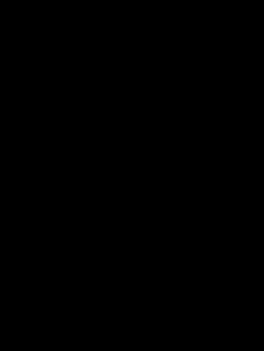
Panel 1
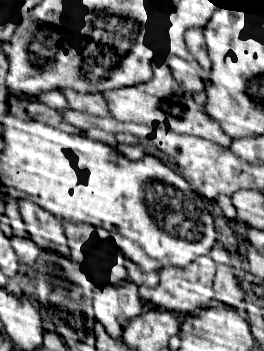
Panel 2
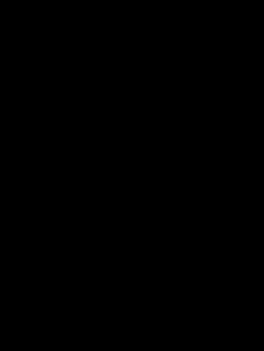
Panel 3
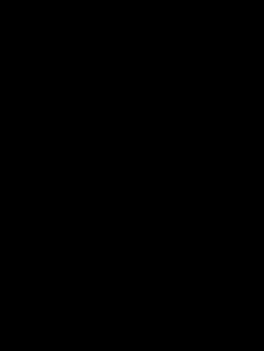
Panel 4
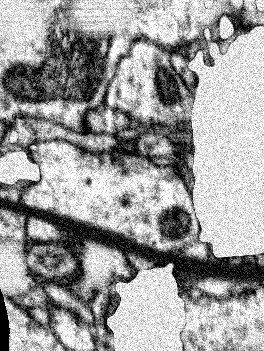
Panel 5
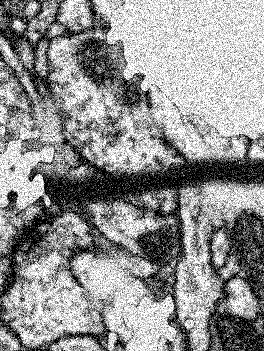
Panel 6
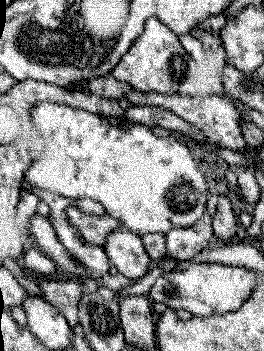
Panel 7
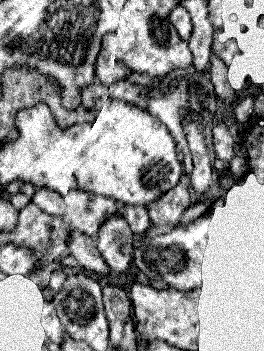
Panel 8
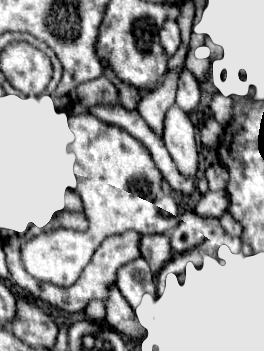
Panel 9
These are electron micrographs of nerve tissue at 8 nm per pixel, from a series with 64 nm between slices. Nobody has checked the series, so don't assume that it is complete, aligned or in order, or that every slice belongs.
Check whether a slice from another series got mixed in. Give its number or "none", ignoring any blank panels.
6

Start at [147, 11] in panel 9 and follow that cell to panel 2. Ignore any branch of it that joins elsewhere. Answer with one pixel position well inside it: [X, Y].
[161, 103]

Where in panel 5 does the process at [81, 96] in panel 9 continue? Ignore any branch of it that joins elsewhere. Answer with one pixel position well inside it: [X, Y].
[104, 121]

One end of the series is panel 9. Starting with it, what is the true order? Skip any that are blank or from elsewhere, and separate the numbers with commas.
9, 8, 5, 7, 2

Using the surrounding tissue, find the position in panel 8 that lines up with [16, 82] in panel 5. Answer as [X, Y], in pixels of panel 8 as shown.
[4, 42]

